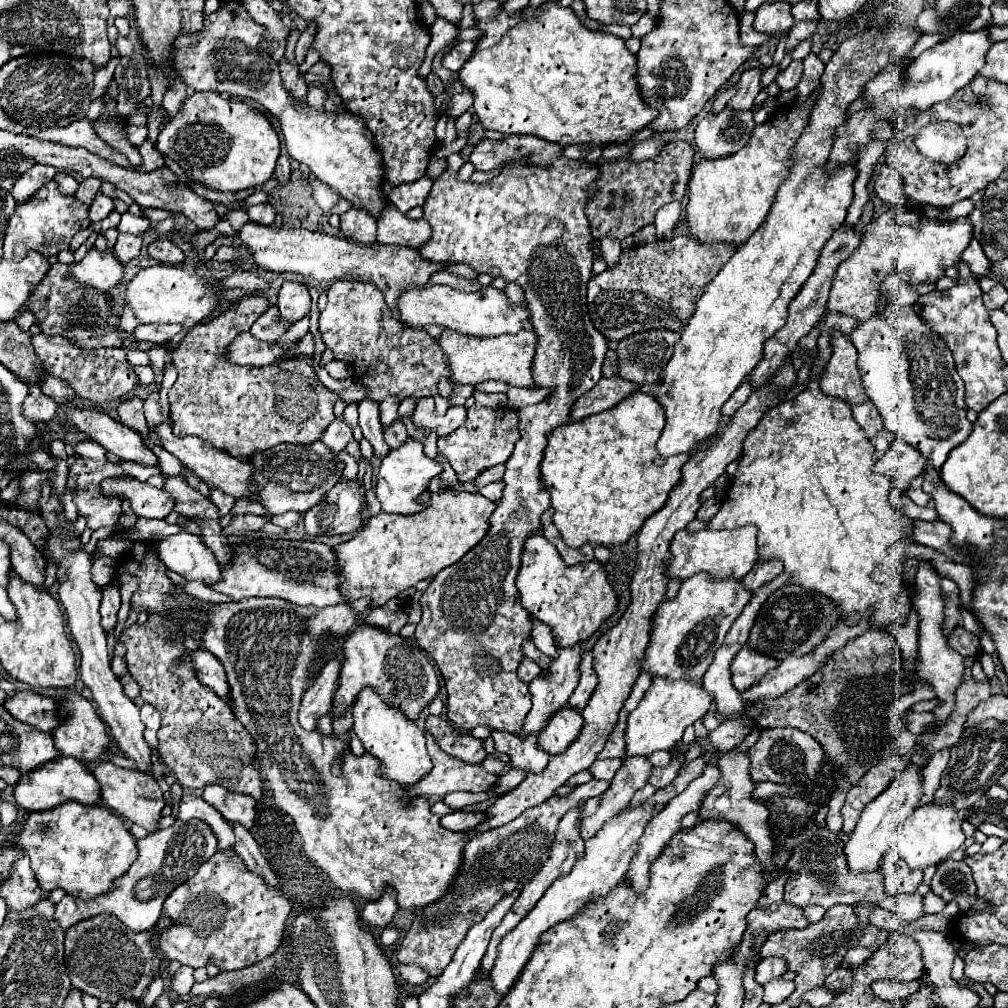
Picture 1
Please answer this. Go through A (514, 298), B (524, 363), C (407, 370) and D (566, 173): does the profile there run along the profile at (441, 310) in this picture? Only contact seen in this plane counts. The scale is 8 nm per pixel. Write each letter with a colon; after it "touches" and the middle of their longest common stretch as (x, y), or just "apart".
A: touches (509, 303)
B: touches (480, 336)
C: touches (408, 324)
D: touches (528, 310)

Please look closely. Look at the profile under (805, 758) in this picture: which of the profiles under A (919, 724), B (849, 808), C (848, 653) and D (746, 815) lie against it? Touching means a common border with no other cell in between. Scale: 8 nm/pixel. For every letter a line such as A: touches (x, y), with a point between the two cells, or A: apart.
A: apart
B: apart
C: touches (802, 731)
D: touches (748, 768)

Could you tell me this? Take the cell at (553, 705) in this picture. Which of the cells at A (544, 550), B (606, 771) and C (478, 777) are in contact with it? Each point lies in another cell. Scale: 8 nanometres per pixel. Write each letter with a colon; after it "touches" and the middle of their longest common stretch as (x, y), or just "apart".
A: touches (568, 646)
B: apart
C: apart

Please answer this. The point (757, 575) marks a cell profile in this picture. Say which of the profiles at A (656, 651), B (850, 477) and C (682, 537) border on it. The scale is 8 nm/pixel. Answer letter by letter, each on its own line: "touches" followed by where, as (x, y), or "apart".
A: touches (745, 587)
B: touches (776, 559)
C: touches (750, 568)

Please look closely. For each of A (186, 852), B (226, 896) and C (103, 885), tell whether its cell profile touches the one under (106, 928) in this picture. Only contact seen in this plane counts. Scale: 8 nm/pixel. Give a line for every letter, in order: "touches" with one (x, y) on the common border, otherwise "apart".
A: touches (113, 916)
B: touches (158, 951)
C: apart

